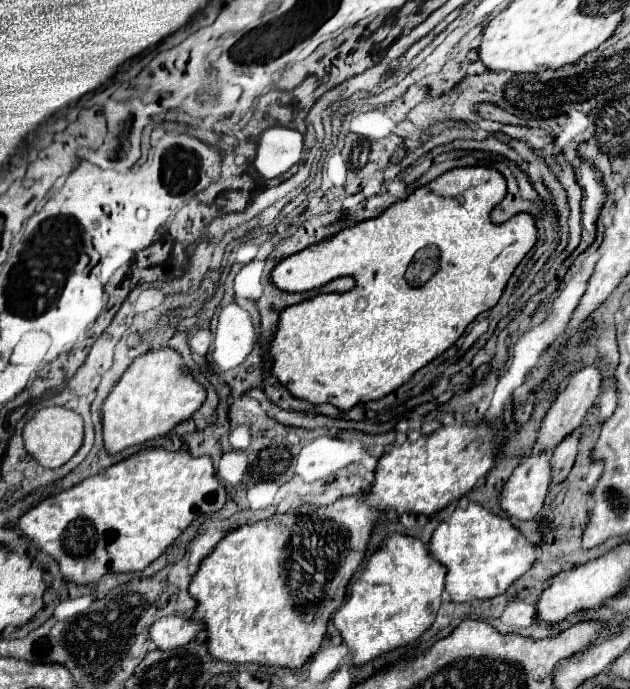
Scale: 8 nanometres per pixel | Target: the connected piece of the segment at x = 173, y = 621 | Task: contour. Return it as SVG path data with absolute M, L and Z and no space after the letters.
M168 615L152 625L152 641L158 649L176 649L190 643L204 629L204 621L184 615Z

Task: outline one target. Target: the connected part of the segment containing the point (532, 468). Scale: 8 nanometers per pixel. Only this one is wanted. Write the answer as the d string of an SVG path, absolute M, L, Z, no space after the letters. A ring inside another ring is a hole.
M532 451L502 489L502 509L516 519L532 519L542 509L552 483L552 451Z

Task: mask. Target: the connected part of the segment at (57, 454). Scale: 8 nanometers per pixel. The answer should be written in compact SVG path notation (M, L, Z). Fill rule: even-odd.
M42 407L36 411L36 415L24 425L22 439L26 451L42 465L48 469L56 469L64 465L78 449L84 437L84 425L82 417L76 411L64 409L64 407Z

